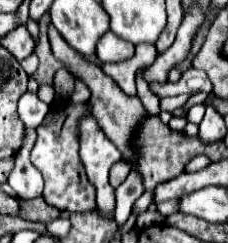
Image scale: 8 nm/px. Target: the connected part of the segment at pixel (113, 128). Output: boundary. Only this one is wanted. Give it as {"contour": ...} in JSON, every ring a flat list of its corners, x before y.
{"contour":[[49,24,49,44,51,44,51,50,53,50,53,56,81,82,85,82,85,86,89,88,91,92,91,98,89,98,89,104,91,104,91,114,95,116,97,124,101,126,101,130,105,132,105,136,121,150,123,154,123,160,131,160,135,156,133,152,133,146,131,146,131,138,135,134,135,128,137,124,141,122,141,118,147,114,141,100,135,98,135,96,125,96,121,92,121,88,117,88,117,84,113,84,113,80,109,76,103,74,103,70,99,66,95,66,93,62,85,60,79,52,73,52,73,48,69,48,69,44,65,44,65,40,61,40,61,34,57,32,57,28,53,28]]}

